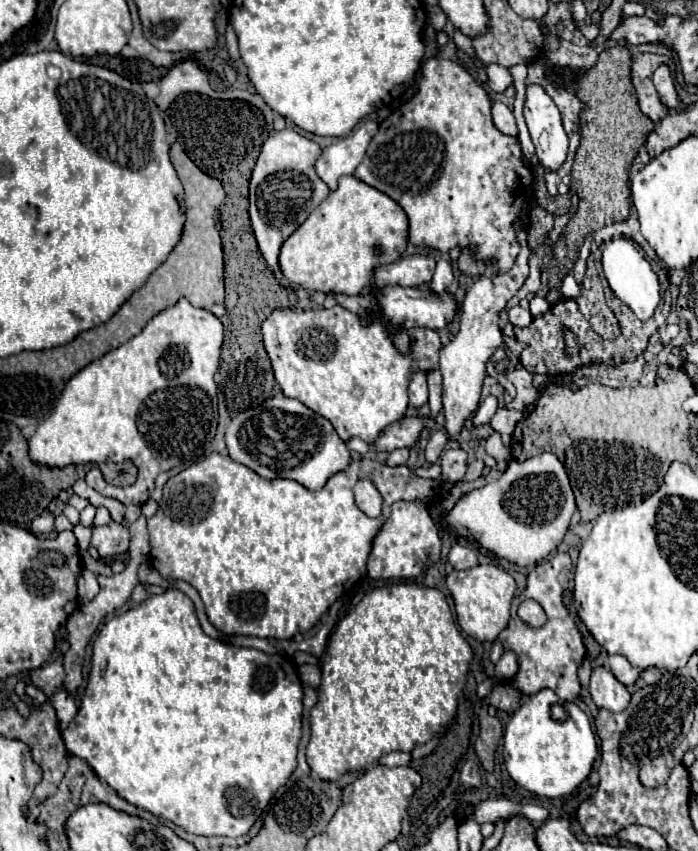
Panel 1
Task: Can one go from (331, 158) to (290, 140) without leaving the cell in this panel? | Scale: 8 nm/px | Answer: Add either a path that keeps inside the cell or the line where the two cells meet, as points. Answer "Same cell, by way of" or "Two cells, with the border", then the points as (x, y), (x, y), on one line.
Two cells, with the border (322, 146), (321, 156), (315, 163), (315, 171), (320, 180), (325, 182), (325, 185), (331, 191)

